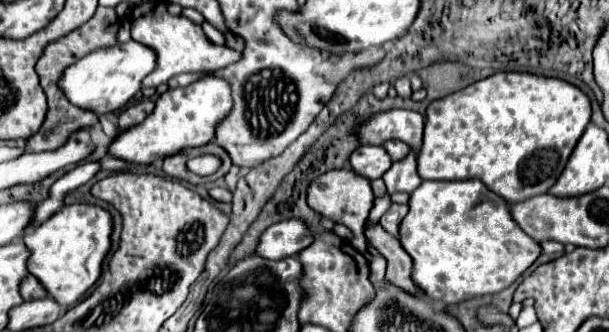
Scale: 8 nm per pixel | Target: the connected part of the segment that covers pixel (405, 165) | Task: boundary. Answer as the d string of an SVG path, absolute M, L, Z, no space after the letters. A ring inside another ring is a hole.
M408 155L402 161L392 163L392 167L384 175L388 193L412 193L420 183L420 175L416 171L416 155Z

